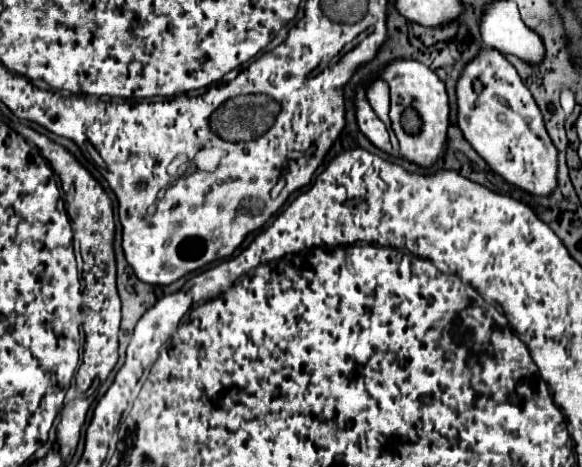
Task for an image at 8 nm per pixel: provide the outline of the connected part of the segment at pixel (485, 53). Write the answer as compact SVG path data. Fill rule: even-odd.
M482 46L456 82L458 126L472 148L510 184L538 196L556 188L556 148L548 138L540 108L516 68L496 48Z

